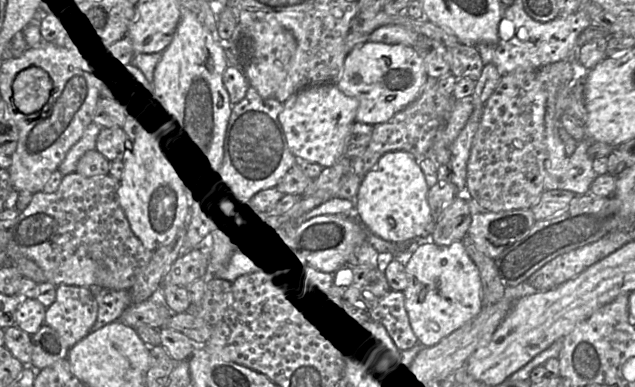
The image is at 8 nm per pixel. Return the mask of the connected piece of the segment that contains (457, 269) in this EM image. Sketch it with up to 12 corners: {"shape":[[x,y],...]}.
{"shape":[[461,241],[416,244],[405,310],[420,345],[438,344],[483,308]]}

